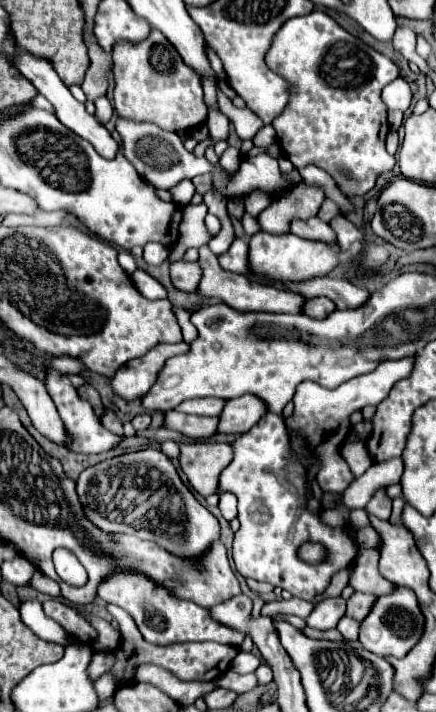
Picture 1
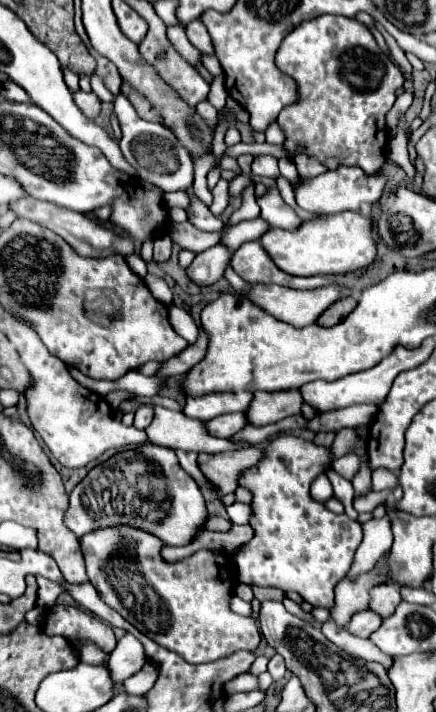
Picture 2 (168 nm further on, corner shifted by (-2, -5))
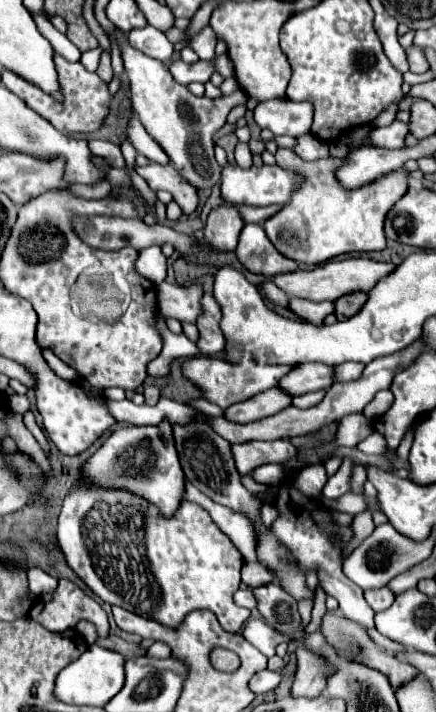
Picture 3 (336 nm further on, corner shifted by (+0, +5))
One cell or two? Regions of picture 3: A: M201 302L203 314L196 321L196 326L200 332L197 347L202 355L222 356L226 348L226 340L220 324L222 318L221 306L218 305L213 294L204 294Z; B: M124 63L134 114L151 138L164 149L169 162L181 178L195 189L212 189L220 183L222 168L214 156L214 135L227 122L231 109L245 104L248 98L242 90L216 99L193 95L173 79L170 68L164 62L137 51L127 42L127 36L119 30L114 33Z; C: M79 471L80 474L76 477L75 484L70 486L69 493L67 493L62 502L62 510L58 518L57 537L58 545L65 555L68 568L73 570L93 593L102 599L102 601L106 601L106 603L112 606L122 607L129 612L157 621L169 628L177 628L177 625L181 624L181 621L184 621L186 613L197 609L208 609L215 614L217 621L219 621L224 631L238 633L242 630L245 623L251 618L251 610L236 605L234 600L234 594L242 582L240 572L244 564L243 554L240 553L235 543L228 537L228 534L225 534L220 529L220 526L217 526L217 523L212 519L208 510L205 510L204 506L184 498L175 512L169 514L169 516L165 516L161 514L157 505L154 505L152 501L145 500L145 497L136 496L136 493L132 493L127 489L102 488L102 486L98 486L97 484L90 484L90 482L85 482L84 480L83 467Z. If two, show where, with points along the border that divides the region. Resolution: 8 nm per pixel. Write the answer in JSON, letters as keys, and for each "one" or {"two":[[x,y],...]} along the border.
{"A":"one","B":"one","C":"one"}

